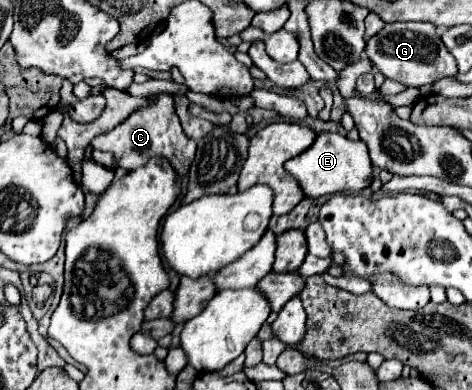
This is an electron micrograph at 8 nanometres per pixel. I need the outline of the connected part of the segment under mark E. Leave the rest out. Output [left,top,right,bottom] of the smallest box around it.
[284,132,372,198]

